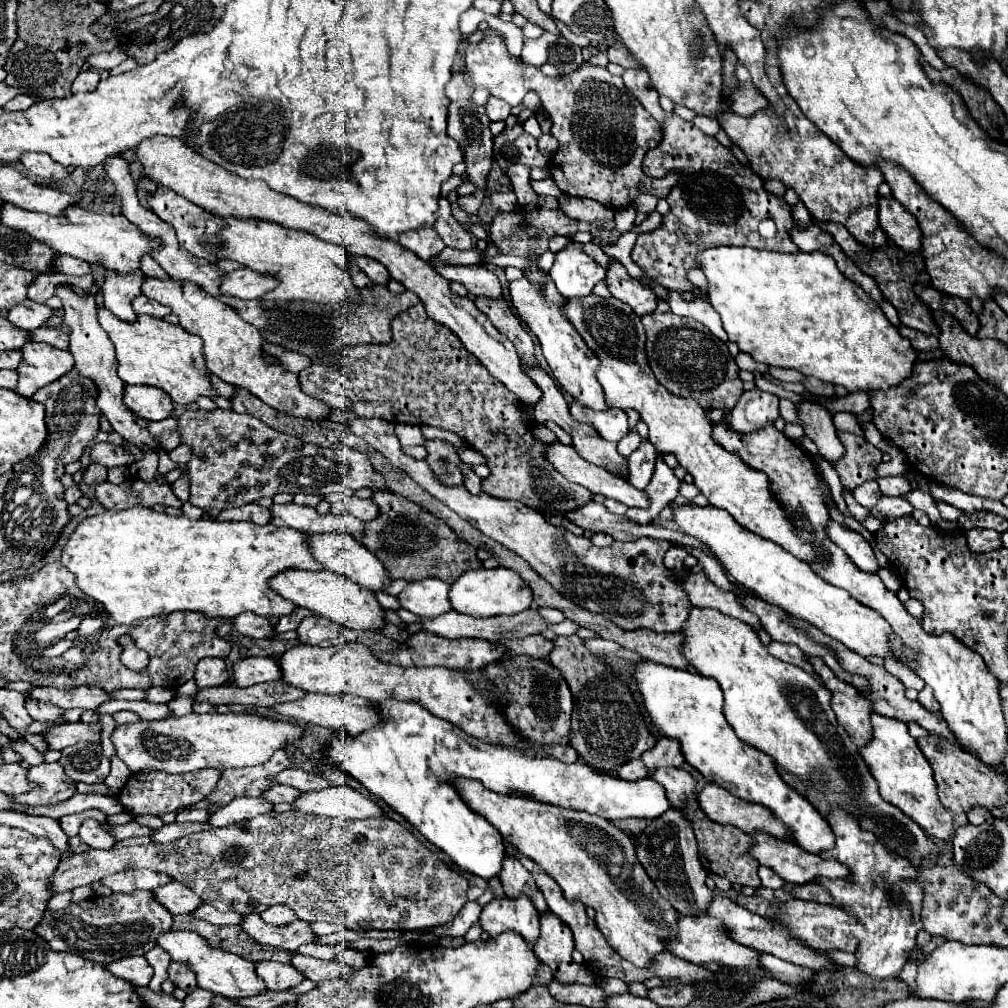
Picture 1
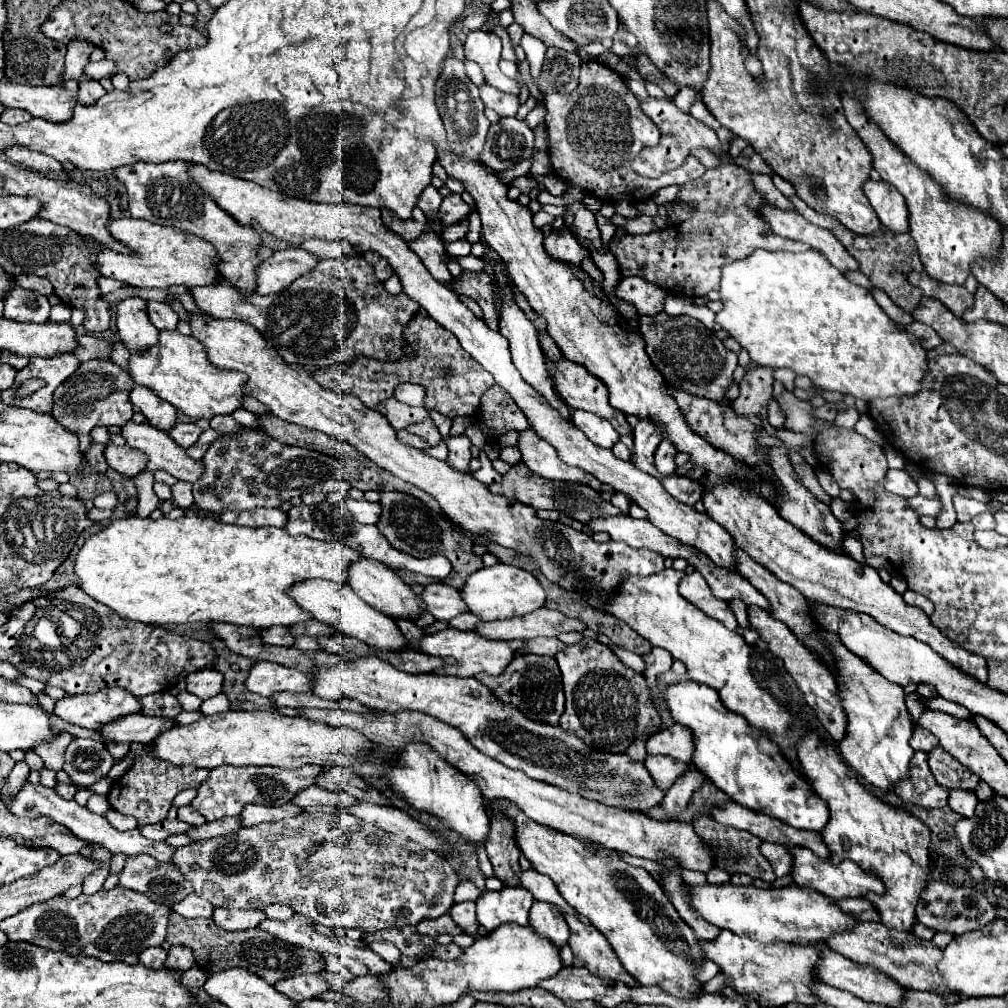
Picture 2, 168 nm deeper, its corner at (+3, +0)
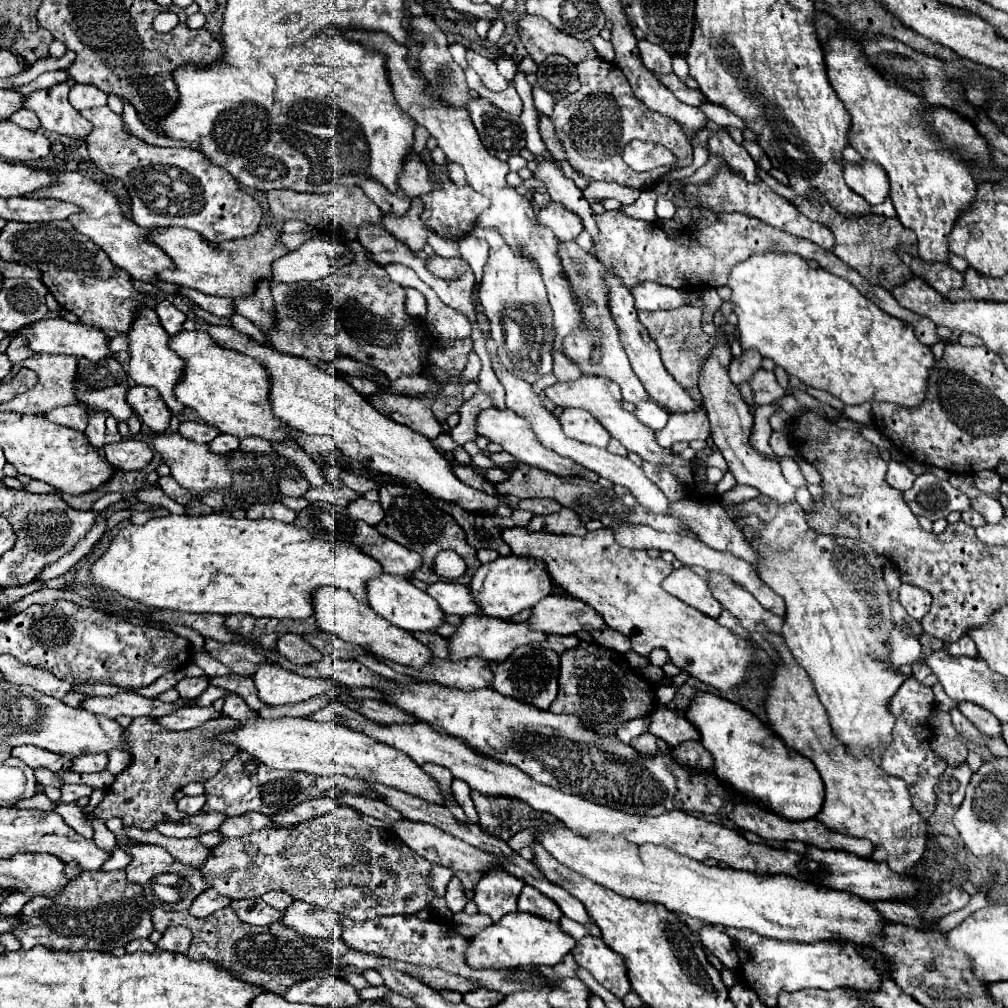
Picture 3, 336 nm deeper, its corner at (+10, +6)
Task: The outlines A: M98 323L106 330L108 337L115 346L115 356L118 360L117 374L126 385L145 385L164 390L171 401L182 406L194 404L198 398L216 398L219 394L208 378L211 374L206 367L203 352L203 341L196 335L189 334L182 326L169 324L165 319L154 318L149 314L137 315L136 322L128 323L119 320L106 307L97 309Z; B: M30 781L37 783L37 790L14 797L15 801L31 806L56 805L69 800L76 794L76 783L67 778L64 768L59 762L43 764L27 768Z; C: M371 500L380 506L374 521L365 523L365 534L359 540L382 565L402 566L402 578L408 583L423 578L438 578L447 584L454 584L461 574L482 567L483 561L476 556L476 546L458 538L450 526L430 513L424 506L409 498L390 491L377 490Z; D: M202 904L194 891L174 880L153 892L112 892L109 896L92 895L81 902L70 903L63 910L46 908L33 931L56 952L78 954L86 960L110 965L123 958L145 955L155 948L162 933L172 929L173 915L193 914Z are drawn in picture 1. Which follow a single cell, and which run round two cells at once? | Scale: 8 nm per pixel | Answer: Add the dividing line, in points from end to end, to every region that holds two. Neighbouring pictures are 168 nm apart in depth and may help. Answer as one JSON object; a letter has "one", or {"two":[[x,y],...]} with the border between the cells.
{"A":"one","B":"one","C":"one","D":{"two":[[153,892],[155,898],[172,915]]}}

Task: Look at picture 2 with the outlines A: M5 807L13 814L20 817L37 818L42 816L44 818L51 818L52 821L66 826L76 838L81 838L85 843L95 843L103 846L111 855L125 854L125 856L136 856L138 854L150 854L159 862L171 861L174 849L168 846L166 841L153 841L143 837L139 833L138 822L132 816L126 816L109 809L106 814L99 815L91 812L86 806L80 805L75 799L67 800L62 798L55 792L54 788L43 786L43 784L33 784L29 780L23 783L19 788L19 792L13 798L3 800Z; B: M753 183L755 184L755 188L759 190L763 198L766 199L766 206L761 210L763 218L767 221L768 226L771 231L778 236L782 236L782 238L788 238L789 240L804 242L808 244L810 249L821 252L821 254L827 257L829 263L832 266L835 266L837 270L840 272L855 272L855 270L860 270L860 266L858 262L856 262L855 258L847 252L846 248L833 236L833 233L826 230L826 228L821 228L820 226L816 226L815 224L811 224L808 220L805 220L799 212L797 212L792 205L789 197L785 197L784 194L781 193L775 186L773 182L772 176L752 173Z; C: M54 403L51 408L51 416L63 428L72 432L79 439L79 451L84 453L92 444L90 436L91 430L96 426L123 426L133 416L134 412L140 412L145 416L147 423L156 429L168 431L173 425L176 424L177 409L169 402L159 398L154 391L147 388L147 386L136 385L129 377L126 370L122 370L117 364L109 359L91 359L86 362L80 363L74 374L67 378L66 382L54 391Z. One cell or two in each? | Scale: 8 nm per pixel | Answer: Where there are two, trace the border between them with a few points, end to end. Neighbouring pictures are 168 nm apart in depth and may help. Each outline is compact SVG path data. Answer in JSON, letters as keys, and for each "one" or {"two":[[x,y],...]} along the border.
{"A":{"two":[[104,814],[106,819],[116,829],[122,831],[133,828],[137,829]]},"B":{"two":[[768,203],[781,210],[794,210]]},"C":{"two":[[135,384],[128,393],[128,398],[134,411]]}}

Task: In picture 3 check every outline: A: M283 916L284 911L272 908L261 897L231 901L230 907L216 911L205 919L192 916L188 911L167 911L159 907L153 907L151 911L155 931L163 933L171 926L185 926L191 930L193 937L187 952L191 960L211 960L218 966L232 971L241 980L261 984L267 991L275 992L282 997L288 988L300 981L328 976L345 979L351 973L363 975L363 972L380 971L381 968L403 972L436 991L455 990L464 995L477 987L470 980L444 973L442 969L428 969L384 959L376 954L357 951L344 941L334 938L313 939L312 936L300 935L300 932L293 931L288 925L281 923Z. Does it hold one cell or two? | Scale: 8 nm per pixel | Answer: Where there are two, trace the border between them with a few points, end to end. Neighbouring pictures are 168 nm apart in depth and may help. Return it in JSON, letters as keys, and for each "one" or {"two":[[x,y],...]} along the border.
{"A":{"two":[[231,906],[244,922],[250,924],[266,925],[278,920],[280,921]]}}

